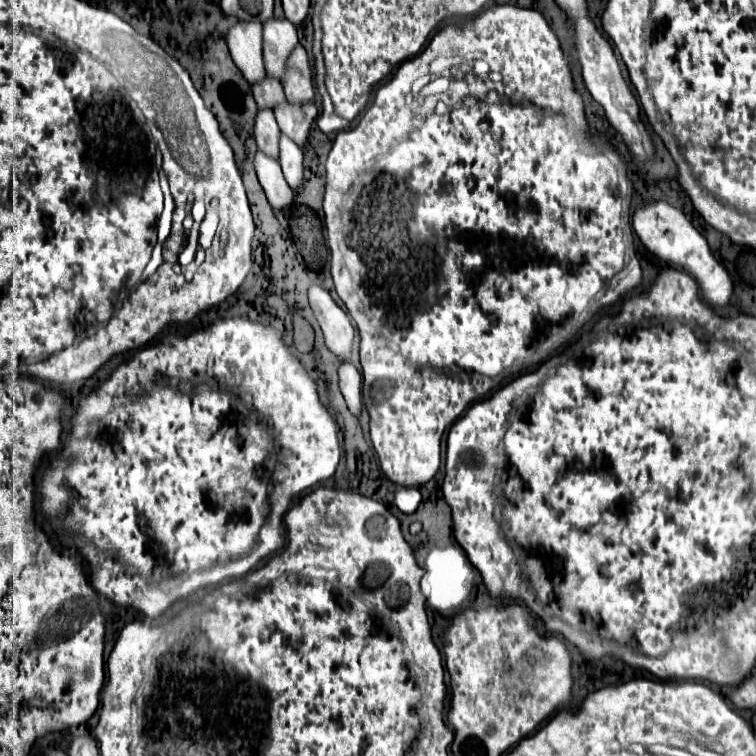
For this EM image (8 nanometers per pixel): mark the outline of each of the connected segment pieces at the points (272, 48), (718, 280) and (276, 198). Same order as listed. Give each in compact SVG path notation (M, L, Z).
M270 17L264 21L262 29L262 57L266 73L280 79L280 75L284 75L284 59L288 59L288 51L292 51L292 47L298 43L296 27L286 17Z
M664 201L644 205L634 215L634 231L652 255L690 273L698 281L698 287L700 287L706 303L710 303L712 307L728 307L730 305L734 287L732 287L732 281L730 281L726 269L714 259L706 239L692 227L692 223L684 217L682 211L678 211L676 207L672 207Z
M258 149L254 157L254 167L256 167L258 181L262 189L266 191L270 205L274 209L288 209L294 203L294 193L280 171L280 163Z

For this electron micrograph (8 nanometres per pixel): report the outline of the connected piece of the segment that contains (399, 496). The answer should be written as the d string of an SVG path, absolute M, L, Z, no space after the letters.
M402 487L396 491L396 497L394 497L396 507L406 515L412 515L418 509L420 501L422 501L422 495L418 487Z

